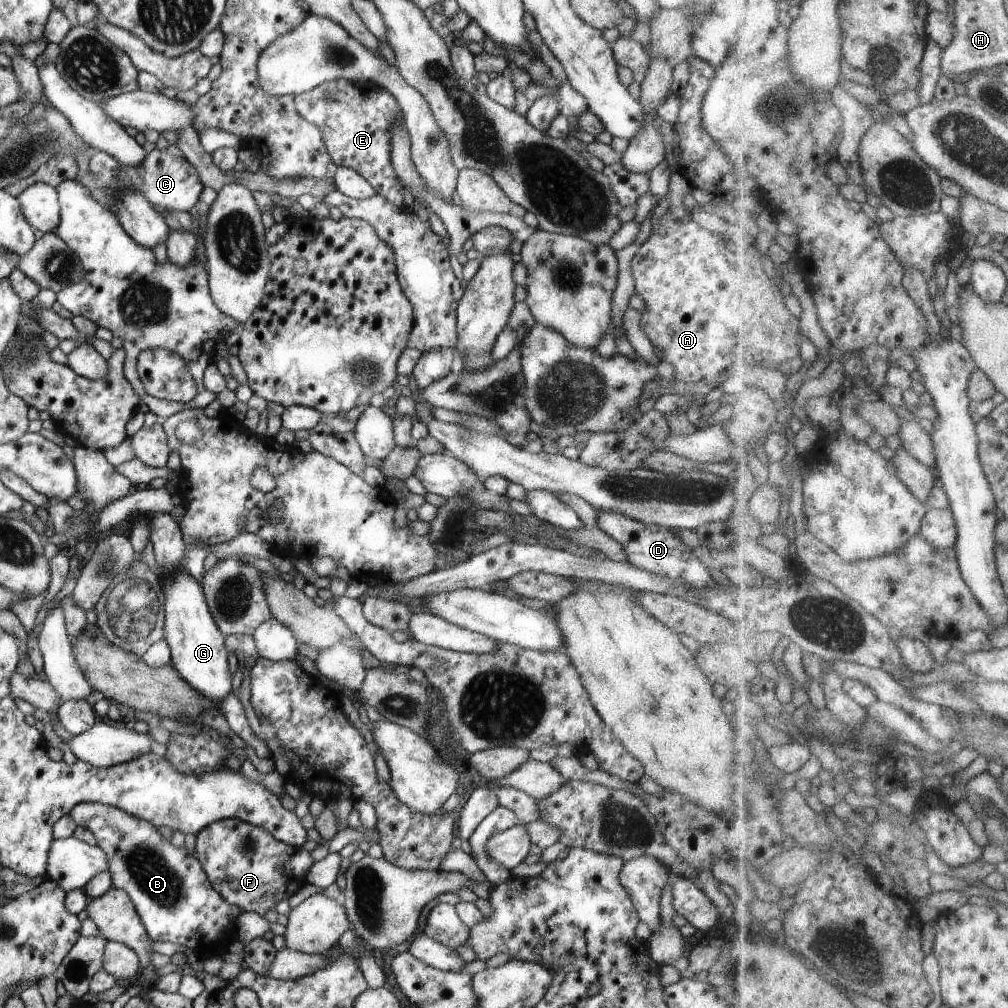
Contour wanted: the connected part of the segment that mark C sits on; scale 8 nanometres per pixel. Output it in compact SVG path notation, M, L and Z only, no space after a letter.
M177 144L168 145L162 150L151 150L137 168L121 166L118 178L119 191L134 189L145 194L160 214L164 211L192 211L194 206L199 206L199 196L205 187L199 179L197 170L184 158Z

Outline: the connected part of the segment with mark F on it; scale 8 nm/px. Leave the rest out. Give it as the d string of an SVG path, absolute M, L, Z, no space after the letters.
M224 819L211 822L196 834L196 856L202 865L212 888L231 905L236 905L242 913L257 912L263 916L272 907L276 907L281 900L288 900L306 884L306 872L315 863L306 850L294 848L276 840L269 832L256 825L239 821L238 819Z

